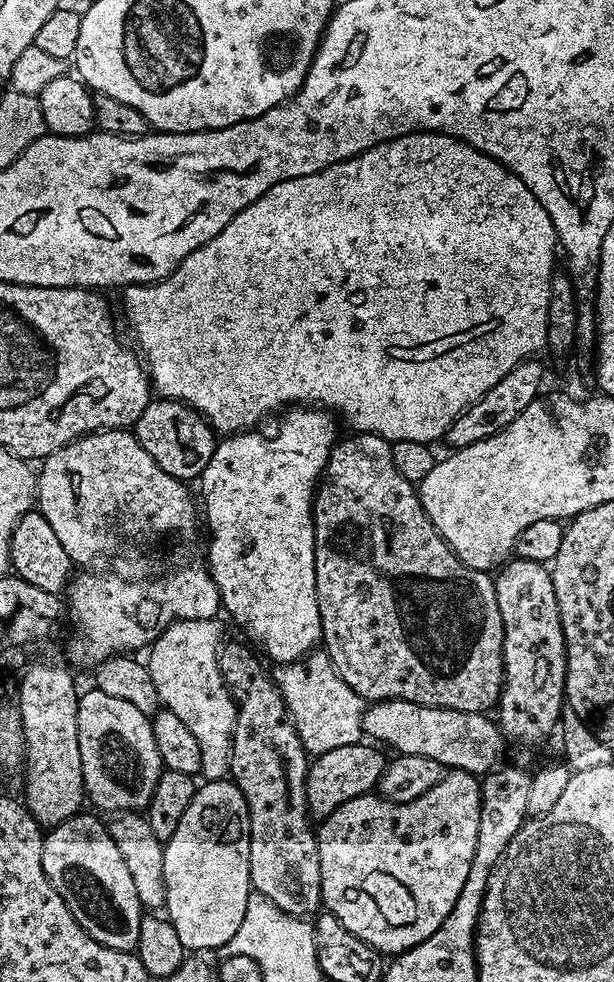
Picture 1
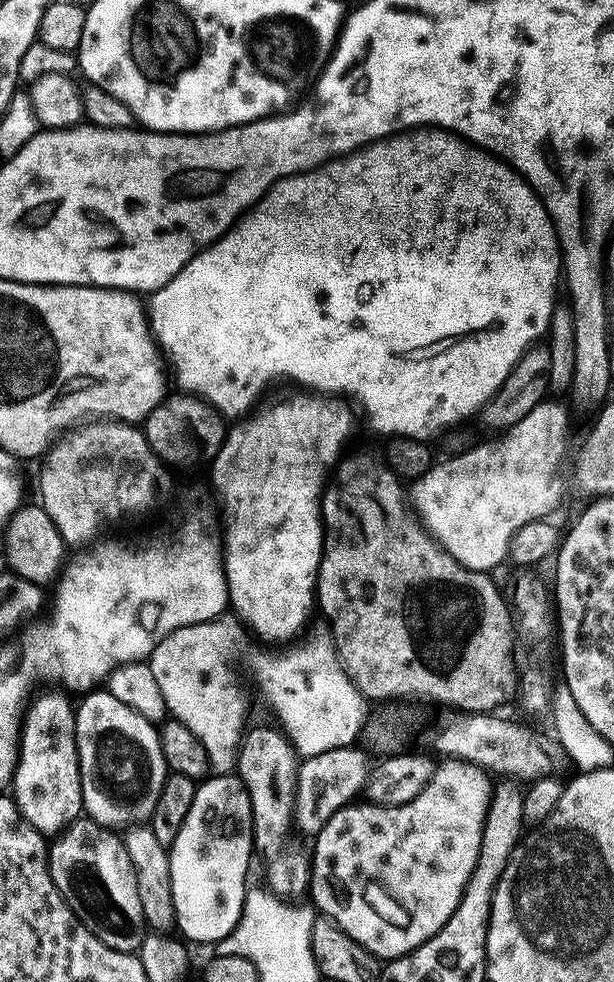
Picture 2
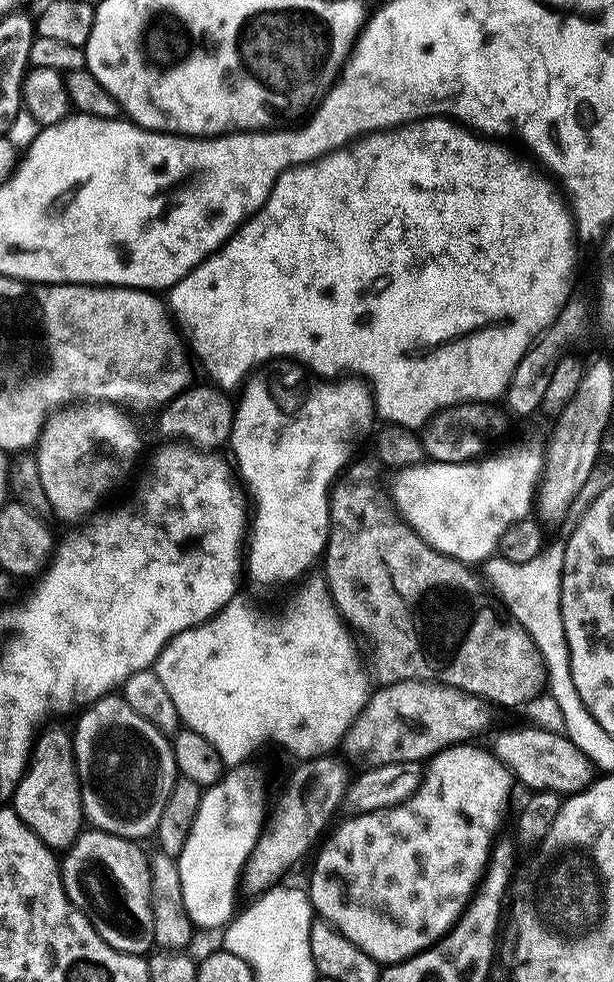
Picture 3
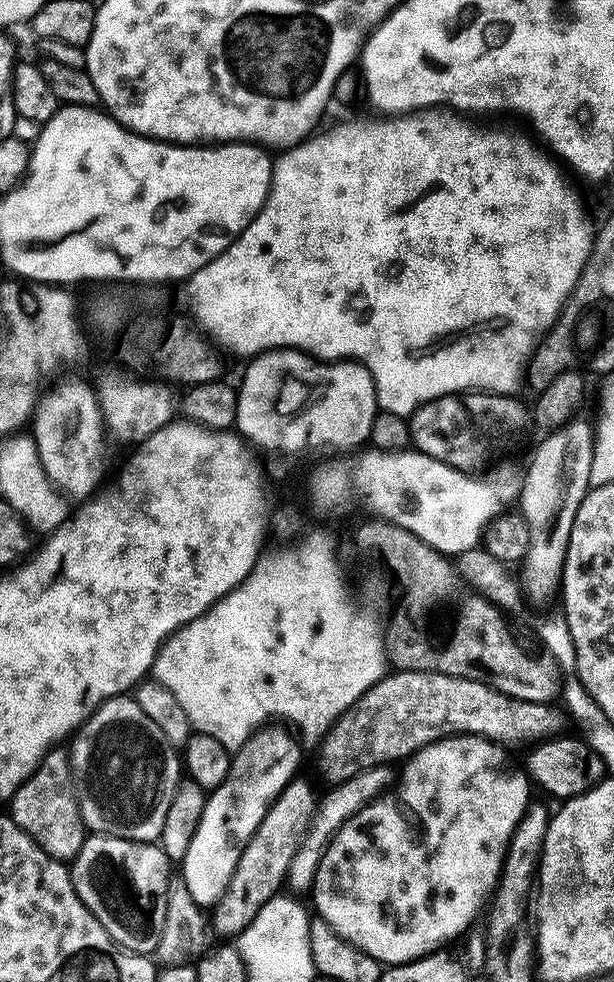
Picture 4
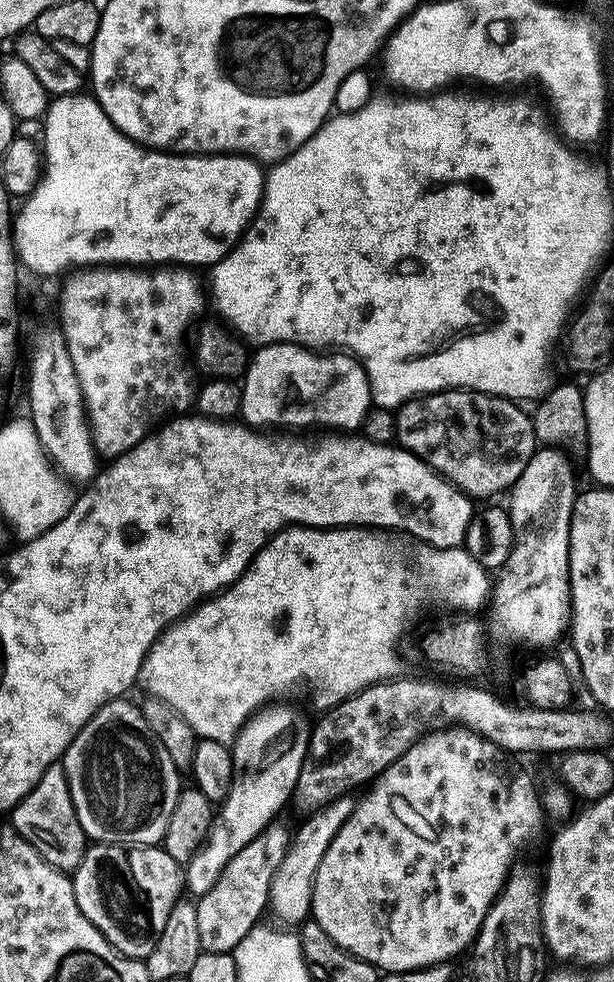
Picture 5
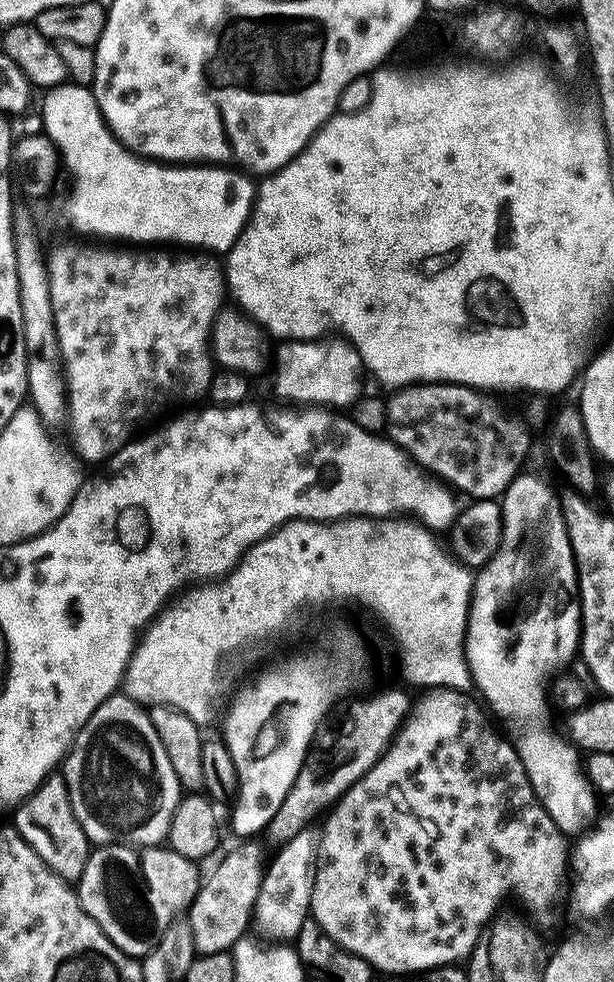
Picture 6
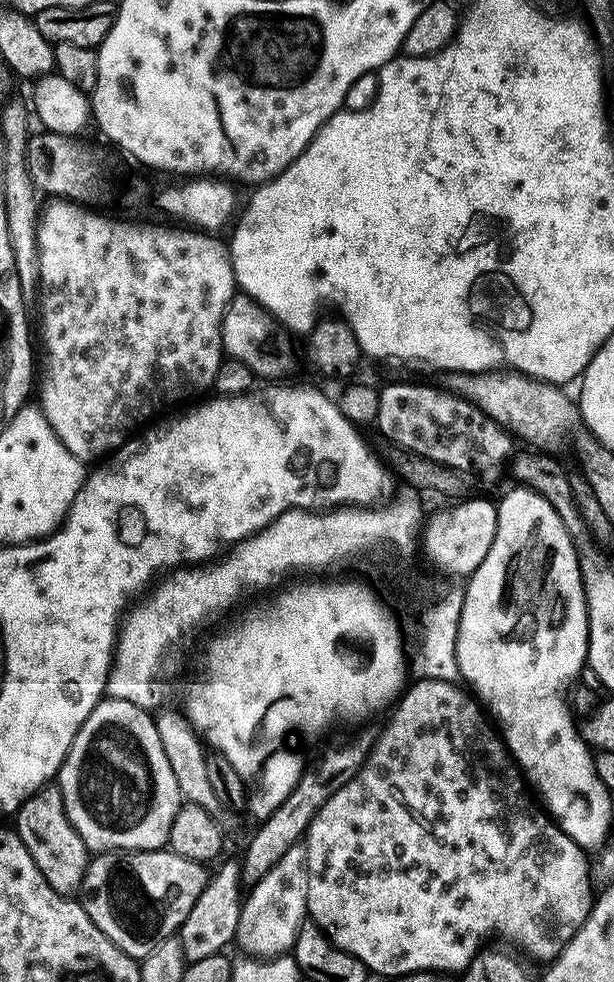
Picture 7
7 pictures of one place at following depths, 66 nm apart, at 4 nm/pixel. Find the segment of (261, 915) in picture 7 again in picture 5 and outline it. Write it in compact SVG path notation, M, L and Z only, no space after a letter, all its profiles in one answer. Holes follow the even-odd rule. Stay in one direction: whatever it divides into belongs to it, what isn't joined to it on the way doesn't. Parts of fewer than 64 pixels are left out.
M348 798L335 800L333 804L321 808L319 812L311 813L305 819L308 821L291 837L288 852L272 876L268 894L270 912L272 910L278 919L285 920L288 923L285 925L296 926L309 919L312 911L312 883L322 862L322 854L326 854L326 846L330 844L344 819L352 812L352 805L353 801Z

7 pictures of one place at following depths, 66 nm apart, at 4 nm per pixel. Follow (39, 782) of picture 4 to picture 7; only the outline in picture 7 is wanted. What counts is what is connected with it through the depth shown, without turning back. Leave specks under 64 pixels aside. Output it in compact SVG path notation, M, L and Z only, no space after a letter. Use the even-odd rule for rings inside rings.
M45 786L38 789L14 813L15 820L14 831L22 838L26 850L30 850L30 858L34 858L38 870L42 870L42 878L46 878L46 882L50 882L50 886L54 886L54 890L64 896L79 893L84 875L88 873L90 849L82 842L78 830L74 830L59 787Z

